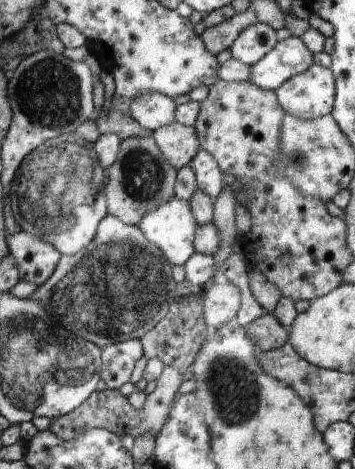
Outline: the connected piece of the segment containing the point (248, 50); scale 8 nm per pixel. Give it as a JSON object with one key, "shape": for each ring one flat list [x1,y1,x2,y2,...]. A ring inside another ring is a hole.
{"shape":[[256,22,240,32,238,38,230,46,230,50,235,60,250,67,256,65,260,58,271,53,277,45,275,28,264,22]]}

